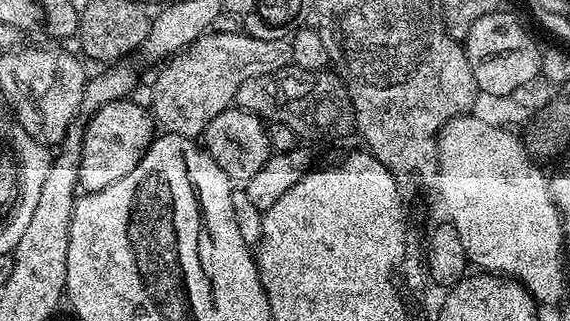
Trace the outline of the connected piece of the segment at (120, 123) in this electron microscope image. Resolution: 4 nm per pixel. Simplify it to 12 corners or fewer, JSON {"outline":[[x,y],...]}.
{"outline":[[110,101],[84,128],[79,187],[126,178],[154,139],[149,109]]}

